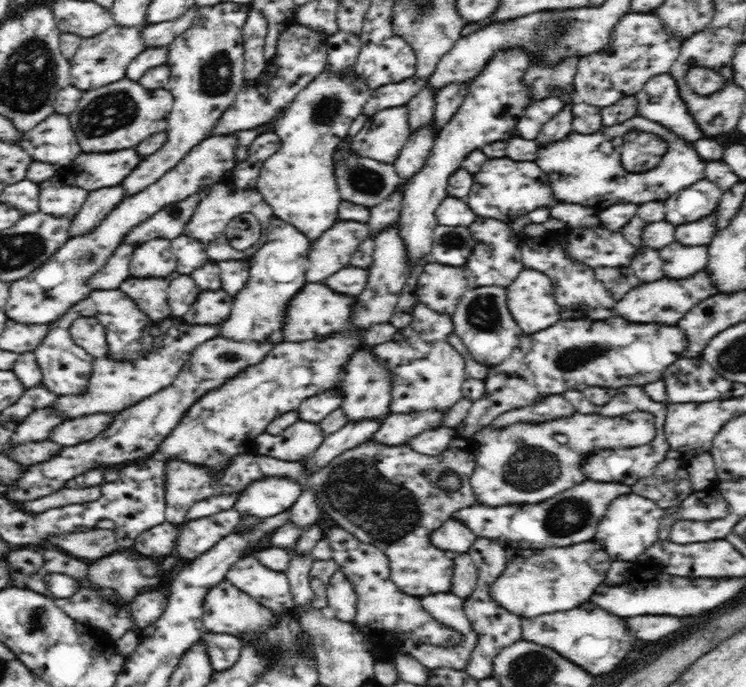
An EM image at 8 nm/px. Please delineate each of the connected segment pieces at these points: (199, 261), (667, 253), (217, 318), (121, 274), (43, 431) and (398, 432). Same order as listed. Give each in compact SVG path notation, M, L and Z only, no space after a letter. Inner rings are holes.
M180 235L171 240L171 252L178 260L178 272L180 274L190 274L210 260L206 256L203 244L186 235Z
M672 242L670 246L660 250L660 256L664 260L664 276L682 280L688 276L694 276L696 272L704 270L708 264L708 248L684 248L682 244Z
M224 290L200 292L182 320L188 324L222 324L230 314L232 300Z
M124 243L108 262L104 264L104 269L100 273L92 274L88 285L92 286L92 290L112 290L118 289L122 282L127 281L131 277L130 262L132 255L135 254L136 243Z
M51 406L38 408L18 426L18 430L14 432L14 438L10 437L10 442L8 442L7 446L18 446L22 442L49 440L49 434L53 429L52 426L56 426L62 421L64 421L63 418Z
M422 410L408 414L390 414L381 421L379 429L371 434L373 442L385 446L401 446L417 434L439 426L447 410Z

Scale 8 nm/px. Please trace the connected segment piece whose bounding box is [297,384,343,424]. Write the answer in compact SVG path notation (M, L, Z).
M339 384L335 390L326 390L324 393L316 394L316 397L307 398L297 410L299 419L319 424L323 418L326 418L327 414L340 408L342 397L341 385Z

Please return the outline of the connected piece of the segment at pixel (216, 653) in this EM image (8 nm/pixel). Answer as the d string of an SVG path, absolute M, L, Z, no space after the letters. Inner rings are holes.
M208 631L200 639L203 640L213 670L216 671L234 666L243 648L241 639L232 634L218 634Z

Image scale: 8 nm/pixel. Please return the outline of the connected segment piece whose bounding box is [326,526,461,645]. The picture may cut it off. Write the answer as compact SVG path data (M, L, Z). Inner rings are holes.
M336 526L326 536L330 540L332 559L339 566L339 575L354 589L356 614L353 623L358 627L366 626L371 632L400 634L401 639L420 645L451 645L461 641L459 633L441 625L427 610L422 608L420 598L406 596L390 582L388 558L380 554L372 544L360 542L356 536L346 532L346 529Z

